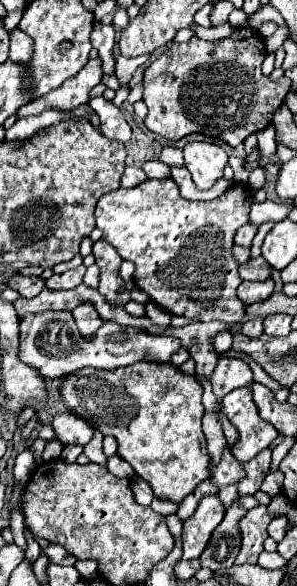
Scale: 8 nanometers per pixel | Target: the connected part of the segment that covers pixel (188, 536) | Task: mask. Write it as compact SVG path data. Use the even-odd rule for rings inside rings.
M217 494L203 496L193 516L183 524L183 558L199 558L205 550L211 532L221 524L225 506Z

